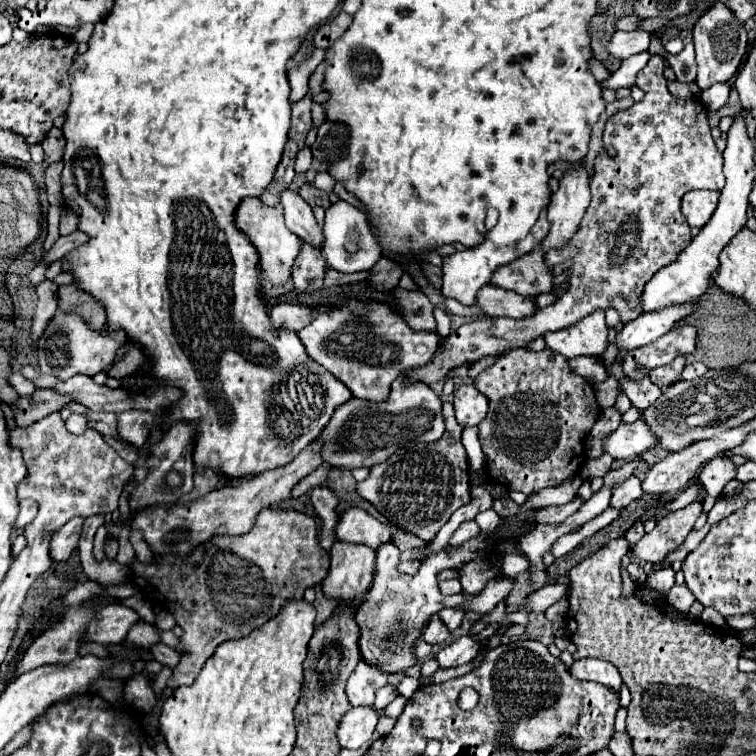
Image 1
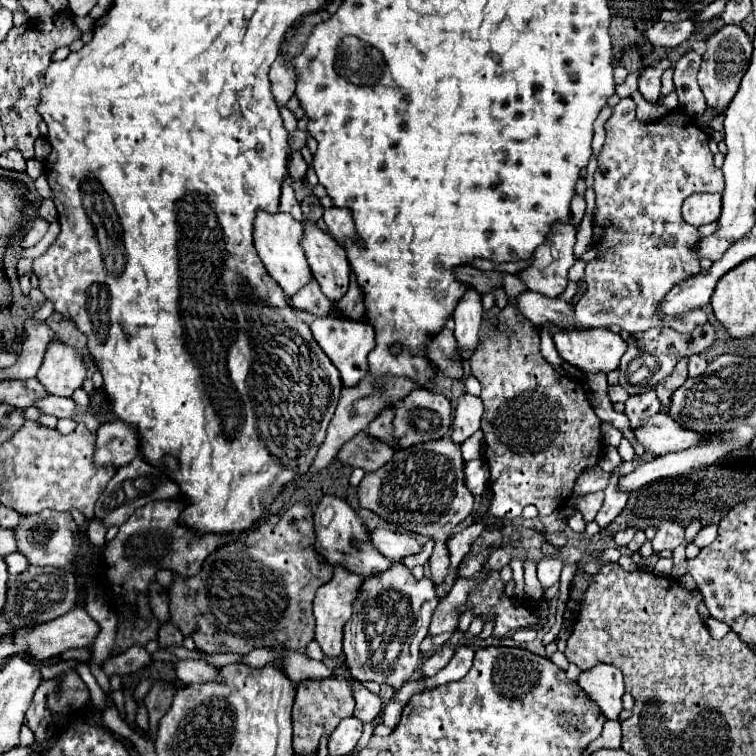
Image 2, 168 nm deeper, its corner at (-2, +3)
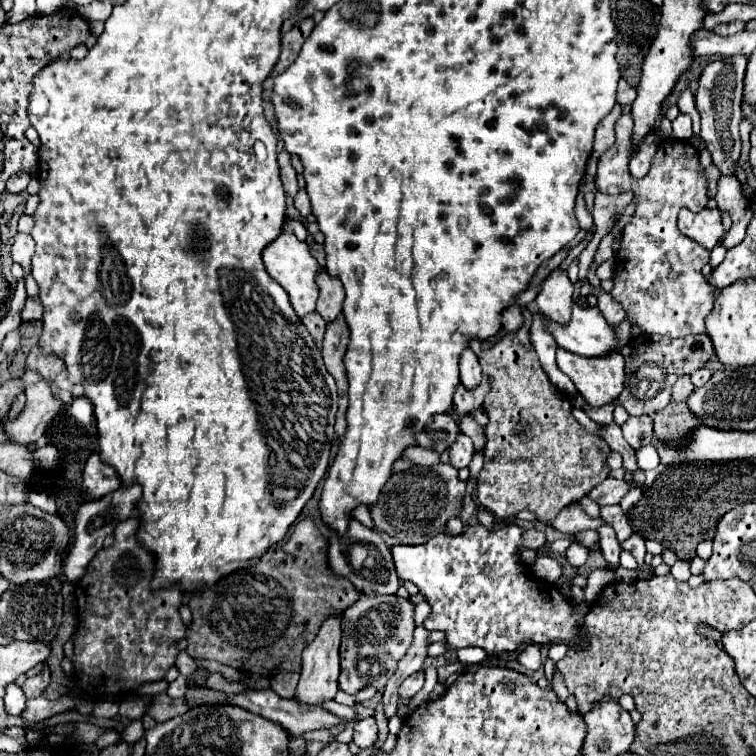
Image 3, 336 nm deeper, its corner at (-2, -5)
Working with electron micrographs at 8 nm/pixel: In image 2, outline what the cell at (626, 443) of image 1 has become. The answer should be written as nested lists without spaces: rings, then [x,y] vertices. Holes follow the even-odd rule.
[[[656,413],[648,419],[646,425],[634,429],[634,439],[652,455],[666,455],[672,451],[682,451],[690,445],[696,445],[702,435],[680,427],[668,413]]]

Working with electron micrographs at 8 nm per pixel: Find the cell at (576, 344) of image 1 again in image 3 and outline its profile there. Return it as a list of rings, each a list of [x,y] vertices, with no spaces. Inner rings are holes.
[[[558,349],[556,359],[558,359],[558,367],[572,379],[578,393],[586,399],[586,403],[590,407],[604,407],[604,405],[616,401],[624,389],[624,379],[626,379],[624,359],[618,351],[608,357],[594,359],[594,357],[580,357],[576,353],[568,353],[566,349]]]

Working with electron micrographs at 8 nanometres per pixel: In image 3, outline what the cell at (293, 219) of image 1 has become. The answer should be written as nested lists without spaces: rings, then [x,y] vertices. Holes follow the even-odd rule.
[[[322,271],[316,279],[318,287],[320,287],[320,297],[318,297],[318,305],[316,305],[316,313],[320,313],[324,317],[326,323],[334,321],[340,311],[342,311],[342,301],[344,301],[344,289],[342,283],[336,277],[330,277],[326,271]]]

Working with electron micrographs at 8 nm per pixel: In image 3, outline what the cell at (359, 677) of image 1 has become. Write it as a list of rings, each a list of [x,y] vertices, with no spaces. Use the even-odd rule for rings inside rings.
[[[366,717],[356,721],[356,729],[354,729],[354,741],[356,745],[360,745],[362,749],[372,747],[376,743],[376,719],[374,717]]]

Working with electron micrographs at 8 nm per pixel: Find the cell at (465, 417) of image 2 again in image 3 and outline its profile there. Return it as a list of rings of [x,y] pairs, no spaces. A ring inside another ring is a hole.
[[[458,435],[456,443],[450,447],[450,465],[456,467],[456,469],[462,469],[462,467],[468,467],[470,459],[474,455],[474,445],[470,441],[470,437],[466,435]]]

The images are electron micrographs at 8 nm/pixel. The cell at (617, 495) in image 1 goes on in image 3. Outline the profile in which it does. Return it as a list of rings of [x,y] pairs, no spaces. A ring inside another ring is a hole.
[[[602,525],[598,529],[598,533],[600,533],[600,549],[602,549],[602,555],[608,561],[610,569],[616,569],[620,565],[620,551],[622,551],[622,547],[620,547],[620,543],[616,539],[616,533],[608,525]]]

